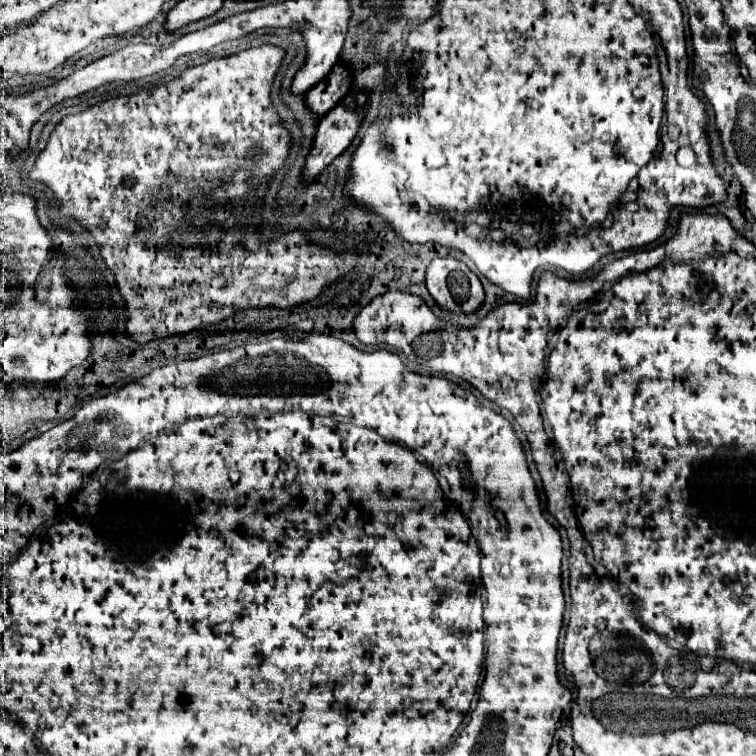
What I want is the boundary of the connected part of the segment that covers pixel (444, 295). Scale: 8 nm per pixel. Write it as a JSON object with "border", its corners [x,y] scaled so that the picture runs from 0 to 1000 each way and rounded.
{"border":[[[589,339],[575,341],[562,362],[573,397],[599,413],[628,413],[639,402],[639,378],[615,347]]]}

